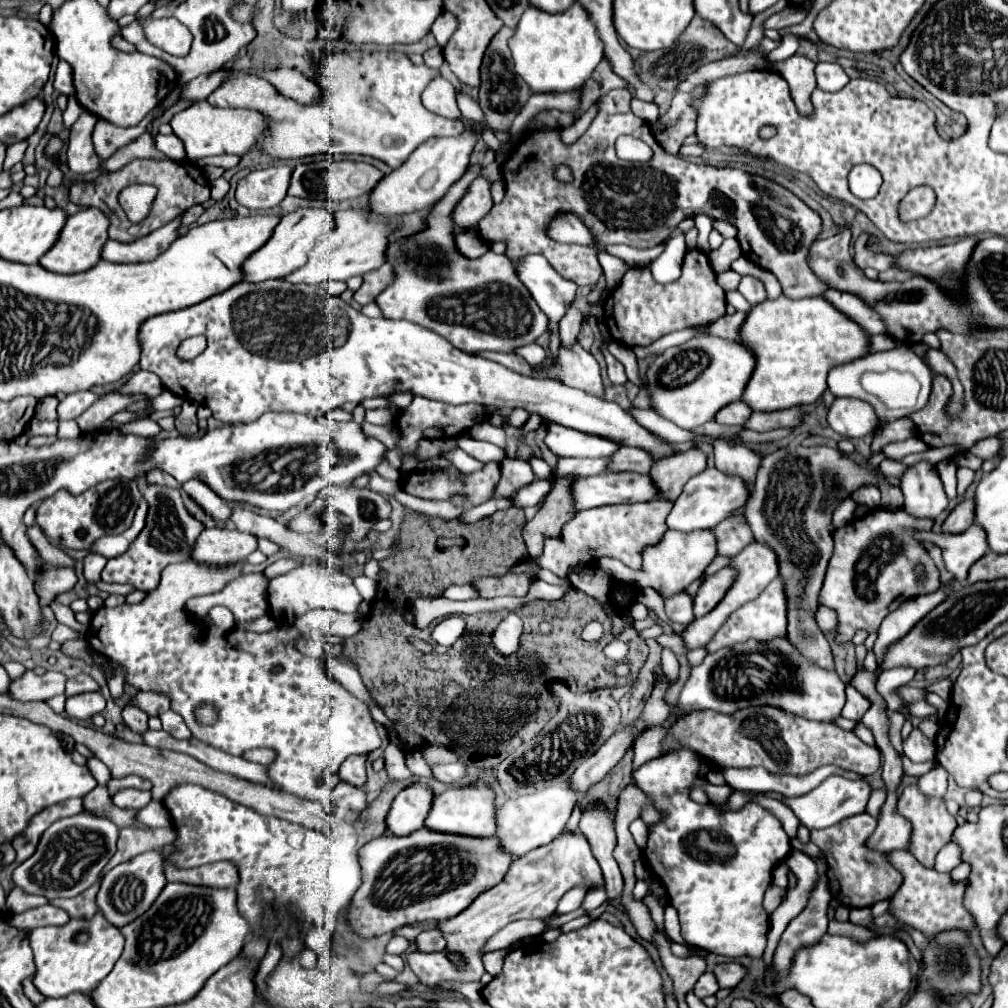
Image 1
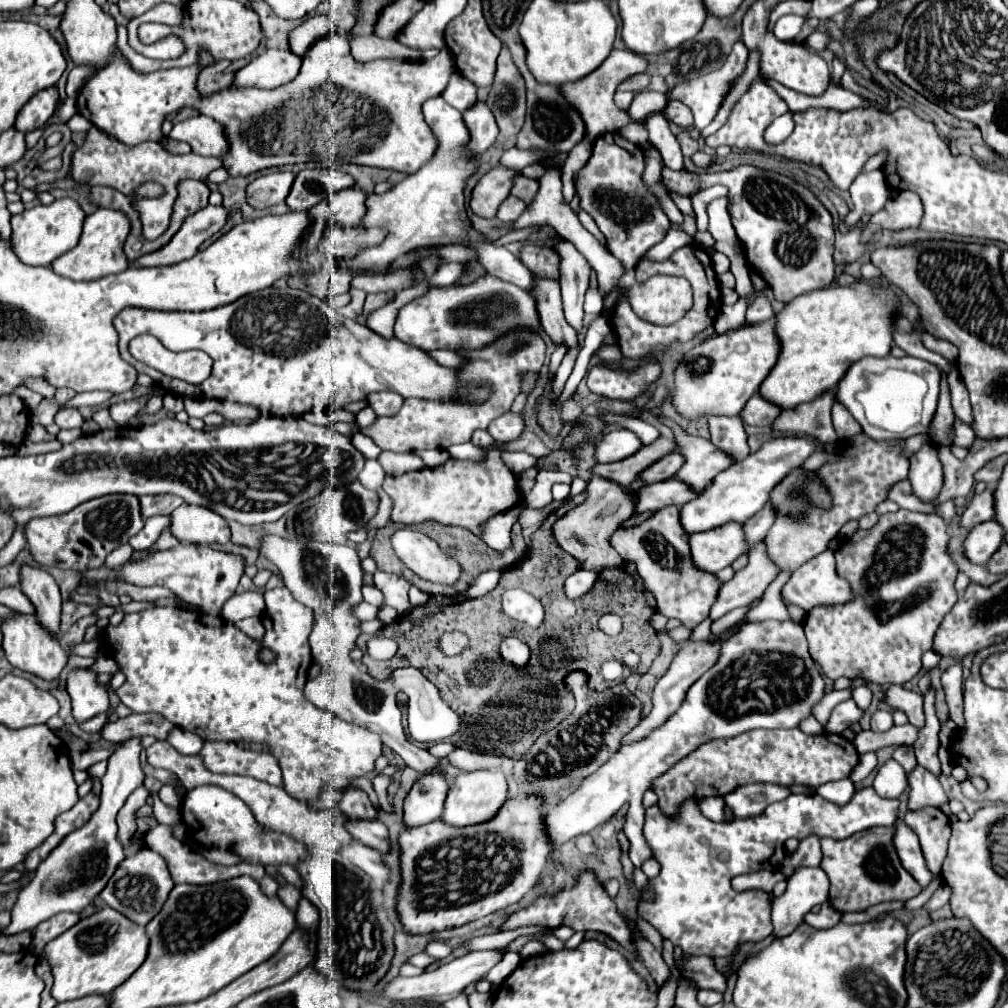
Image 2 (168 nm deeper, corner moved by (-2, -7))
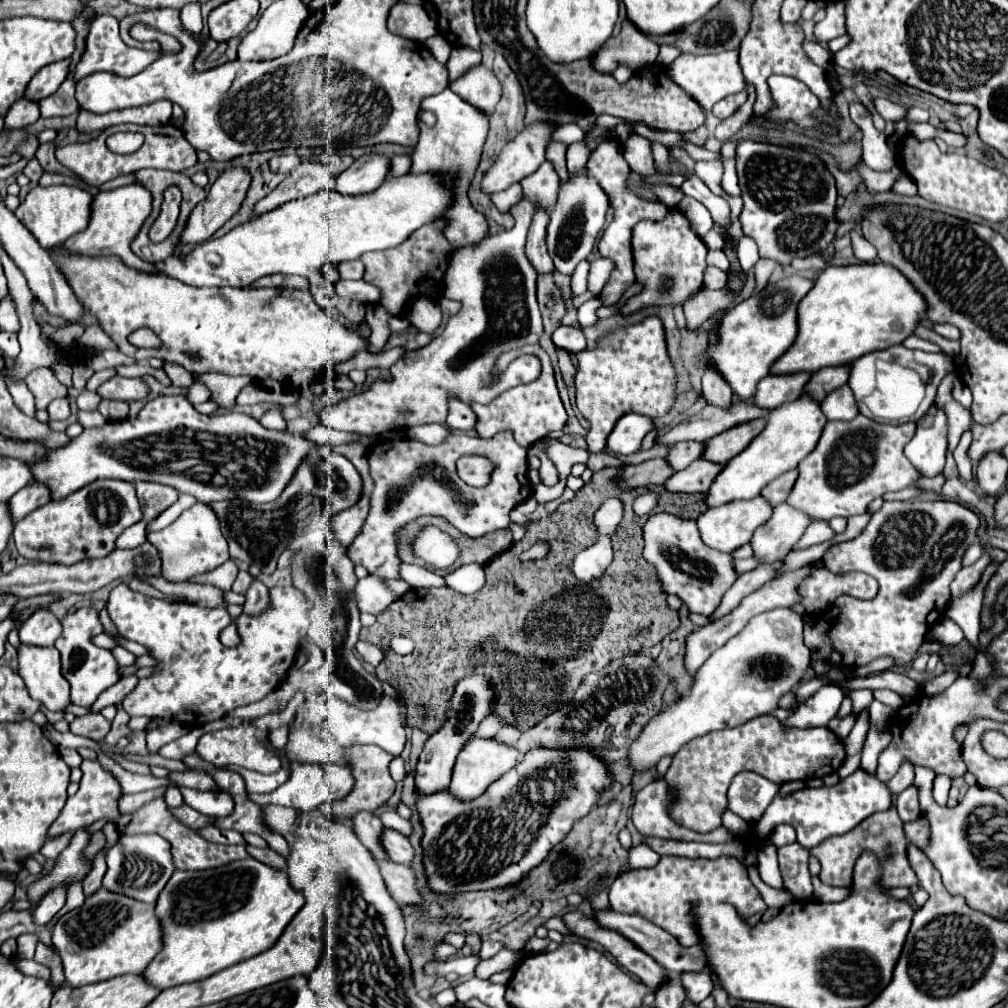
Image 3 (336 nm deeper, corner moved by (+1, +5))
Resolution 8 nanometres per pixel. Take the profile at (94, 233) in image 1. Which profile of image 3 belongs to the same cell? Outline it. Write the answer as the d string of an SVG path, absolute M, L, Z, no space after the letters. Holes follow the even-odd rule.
M131 184L131 186L121 186L109 192L99 192L93 200L93 216L89 226L71 236L65 244L63 250L65 252L75 252L75 254L87 254L87 256L119 256L127 266L133 268L143 268L149 270L151 264L139 260L133 252L131 252L131 242L133 238L139 234L143 222L147 220L147 216L151 214L151 192L141 186L141 184Z

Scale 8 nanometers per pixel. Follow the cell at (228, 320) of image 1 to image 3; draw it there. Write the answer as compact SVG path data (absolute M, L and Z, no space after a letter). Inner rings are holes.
M61 246L57 248L51 248L49 250L51 258L59 264L63 276L67 278L71 290L75 292L75 296L79 298L79 302L89 308L89 312L97 318L97 322L101 324L101 328L105 330L105 334L109 334L115 344L119 346L119 350L135 360L147 360L147 358L161 358L161 360L169 360L169 362L177 362L181 364L185 370L189 372L221 372L221 374L247 374L251 376L255 382L259 382L261 386L269 388L269 390L275 390L275 392L301 392L307 384L311 384L313 380L317 380L319 376L325 374L327 368L331 368L333 364L339 364L339 362L345 362L349 358L353 358L353 354L357 350L367 350L367 342L357 334L357 332L349 332L345 330L339 322L335 322L313 298L309 292L303 292L303 290L275 290L275 288L193 288L189 284L183 284L179 280L173 280L169 276L161 276L161 274L153 274L153 272L143 272L143 270L137 270L137 268L129 268L121 262L119 256L81 256L81 254L65 254ZM137 328L151 328L151 332L155 332L161 340L161 348L135 348L133 344L127 342L127 336L137 330Z

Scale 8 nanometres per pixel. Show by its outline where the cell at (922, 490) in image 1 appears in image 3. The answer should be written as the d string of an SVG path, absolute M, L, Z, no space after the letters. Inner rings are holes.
M933 404L927 414L917 420L917 432L905 446L905 456L923 476L937 476L943 472L943 436L947 454L947 416Z

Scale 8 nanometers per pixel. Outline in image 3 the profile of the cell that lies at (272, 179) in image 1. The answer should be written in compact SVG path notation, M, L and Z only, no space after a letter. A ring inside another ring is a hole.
M283 154L283 156L273 156L273 158L269 160L269 166L271 166L273 172L291 172L291 170L297 166L297 162L299 162L297 156L287 156L287 154Z

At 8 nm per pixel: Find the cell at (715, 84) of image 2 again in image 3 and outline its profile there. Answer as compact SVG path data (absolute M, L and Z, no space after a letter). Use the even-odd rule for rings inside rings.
M721 52L713 56L693 56L693 54L681 54L673 64L667 66L671 72L671 78L675 84L685 88L699 104L703 104L703 110L709 112L715 102L723 100L729 94L737 94L745 90L745 80L743 72L739 68L739 56L737 52Z

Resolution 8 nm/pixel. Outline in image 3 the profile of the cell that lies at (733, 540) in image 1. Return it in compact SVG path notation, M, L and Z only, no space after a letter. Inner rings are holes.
M791 470L791 472L785 472L783 476L775 478L773 482L769 482L763 490L761 490L761 496L771 504L771 506L777 506L781 502L787 500L789 492L793 490L793 484L797 480L797 470Z

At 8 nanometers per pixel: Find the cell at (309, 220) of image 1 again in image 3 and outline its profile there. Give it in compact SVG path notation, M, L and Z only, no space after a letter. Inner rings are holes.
M365 154L357 158L339 178L337 190L343 194L365 194L379 188L389 174L391 160L383 154Z

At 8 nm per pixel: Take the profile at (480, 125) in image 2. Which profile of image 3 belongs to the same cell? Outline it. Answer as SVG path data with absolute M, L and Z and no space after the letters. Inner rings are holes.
M483 64L469 68L457 80L453 80L449 84L449 88L455 94L463 96L463 100L467 100L469 104L479 106L489 114L495 110L495 106L501 98L501 84L499 84L497 76Z

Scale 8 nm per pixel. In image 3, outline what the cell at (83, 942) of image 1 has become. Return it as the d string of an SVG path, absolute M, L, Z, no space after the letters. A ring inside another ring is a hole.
M99 888L93 896L87 896L83 906L63 914L53 926L53 946L61 956L65 980L69 986L103 982L121 974L141 974L147 968L147 964L161 952L163 948L161 936L163 934L161 934L159 918L155 916L155 904L145 904L129 896L109 892L107 888Z

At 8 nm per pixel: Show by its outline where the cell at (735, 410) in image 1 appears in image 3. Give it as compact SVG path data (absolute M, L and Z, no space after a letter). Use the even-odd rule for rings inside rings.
M795 372L795 374L769 374L765 376L755 394L755 404L761 408L773 410L779 404L791 402L803 394L805 384L809 382L811 372Z

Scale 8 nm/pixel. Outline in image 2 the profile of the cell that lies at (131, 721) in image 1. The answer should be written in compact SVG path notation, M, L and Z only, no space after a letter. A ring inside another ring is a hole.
M130 738L108 758L108 772L102 778L98 810L84 826L66 834L58 848L54 848L48 858L42 860L42 864L34 870L30 882L18 890L18 900L12 908L12 922L8 928L4 928L4 934L34 930L38 922L58 912L80 912L102 892L118 864L124 860L124 848L116 838L116 814L120 812L126 798L144 784L146 776L140 766L140 752L140 738Z

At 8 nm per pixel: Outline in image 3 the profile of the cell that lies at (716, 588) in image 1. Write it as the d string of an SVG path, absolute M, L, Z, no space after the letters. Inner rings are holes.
M787 502L775 506L775 512L771 520L767 520L767 526L759 526L753 534L751 544L755 558L763 564L783 560L805 534L809 524L811 518L803 510L797 510Z

